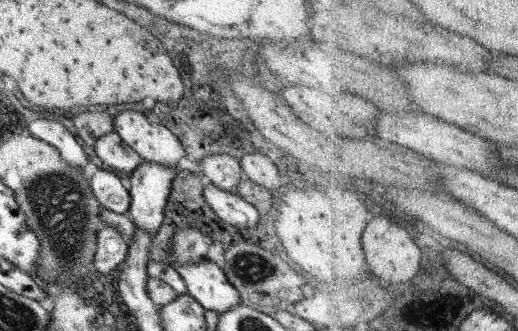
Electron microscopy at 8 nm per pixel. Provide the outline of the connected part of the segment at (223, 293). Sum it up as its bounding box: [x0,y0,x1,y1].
[170,262,240,314]

